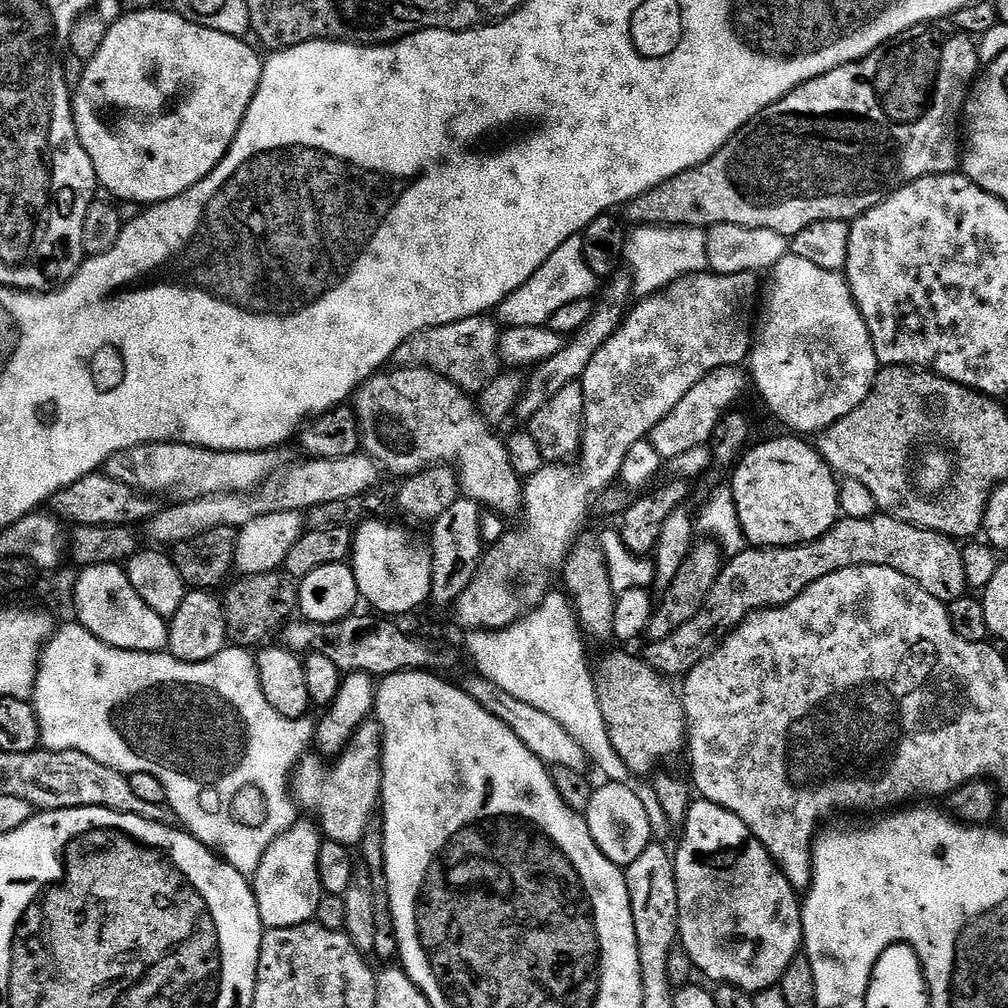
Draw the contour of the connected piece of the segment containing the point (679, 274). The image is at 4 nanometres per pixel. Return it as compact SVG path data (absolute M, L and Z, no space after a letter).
M646 224L633 229L628 232L628 245L624 247L624 258L637 297L654 296L669 288L676 280L708 268L706 254L708 237L705 229L658 224Z

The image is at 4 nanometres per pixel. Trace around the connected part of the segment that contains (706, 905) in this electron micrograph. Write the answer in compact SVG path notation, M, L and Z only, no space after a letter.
M697 799L682 825L684 837L680 849L675 849L676 881L678 882L679 943L688 952L693 965L716 980L717 985L730 984L749 994L779 985L782 977L793 967L792 959L802 948L804 918L802 900L797 889L784 876L772 855L758 838L730 810L714 802Z

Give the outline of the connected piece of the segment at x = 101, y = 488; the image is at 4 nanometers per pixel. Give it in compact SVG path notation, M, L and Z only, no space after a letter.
M93 474L84 476L78 482L66 486L54 497L55 515L61 521L73 520L76 526L85 528L103 528L105 526L136 526L139 520L148 520L157 515L158 504L155 499L145 493L110 478L107 474Z

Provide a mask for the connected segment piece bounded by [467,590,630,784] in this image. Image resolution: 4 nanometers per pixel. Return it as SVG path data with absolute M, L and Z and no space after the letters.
M559 591L549 592L535 612L517 619L509 628L469 631L468 652L476 662L475 671L485 680L494 682L506 694L514 694L518 702L530 702L542 714L550 714L582 746L604 778L628 784L628 767L618 758L602 718L594 672L588 669L588 656L584 653L586 640L576 619L576 609L571 599Z

